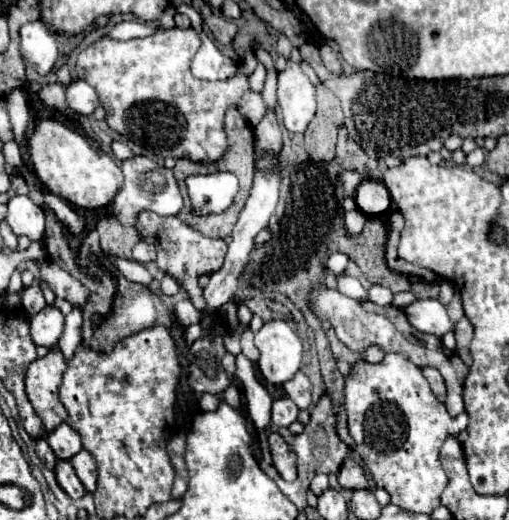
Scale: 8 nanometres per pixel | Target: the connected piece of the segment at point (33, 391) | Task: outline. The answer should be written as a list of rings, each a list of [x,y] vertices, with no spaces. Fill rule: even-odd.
[[[51,347],[51,351],[35,359],[25,373],[25,389],[31,405],[37,415],[43,419],[47,431],[53,431],[59,423],[65,421],[67,411],[59,401],[59,385],[63,373],[67,369],[67,361],[59,347]]]

